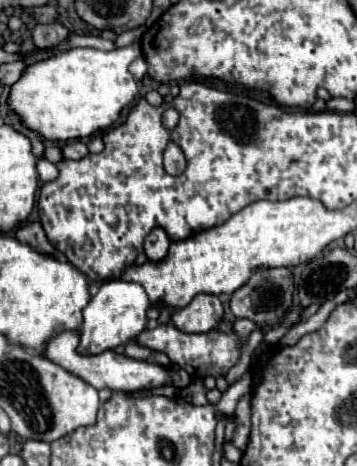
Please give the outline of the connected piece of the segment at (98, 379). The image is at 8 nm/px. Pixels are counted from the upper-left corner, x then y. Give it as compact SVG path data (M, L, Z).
M64 330L48 342L42 356L52 360L54 364L62 366L70 374L76 374L78 378L84 378L96 390L110 388L110 390L118 390L118 392L134 392L134 390L142 390L142 388L164 386L166 380L168 380L168 372L166 372L164 366L148 364L148 362L142 362L142 360L132 360L132 358L126 358L122 354L116 354L114 350L104 350L100 354L80 354L78 344L80 344L80 332Z

